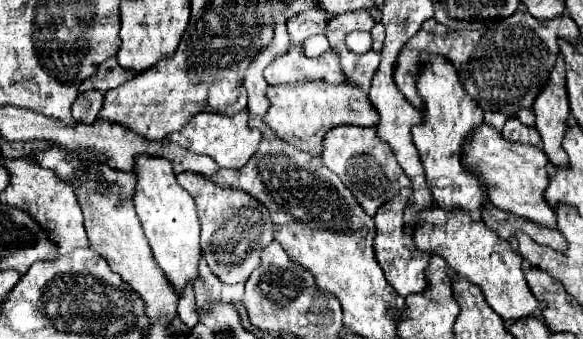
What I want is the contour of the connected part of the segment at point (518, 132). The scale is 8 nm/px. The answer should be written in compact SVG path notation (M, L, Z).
M511 116L505 122L505 126L503 126L501 132L511 142L521 142L521 144L531 144L531 146L539 146L541 144L541 138L537 136L537 130L521 124L519 118L515 118L515 116Z

